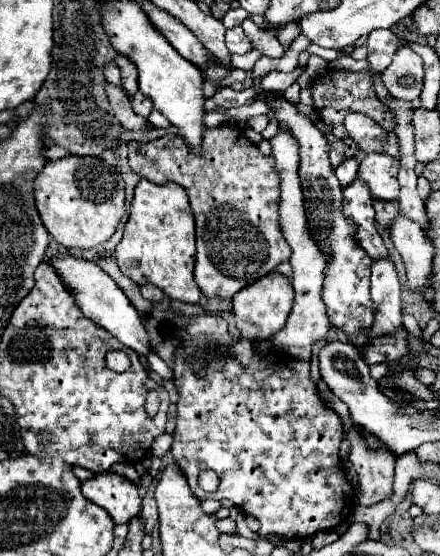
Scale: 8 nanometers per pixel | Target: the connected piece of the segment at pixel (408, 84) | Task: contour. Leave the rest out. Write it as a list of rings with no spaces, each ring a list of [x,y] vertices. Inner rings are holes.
[[[409,47],[397,49],[391,65],[383,71],[383,83],[393,97],[415,101],[423,89],[423,63],[419,55]]]

